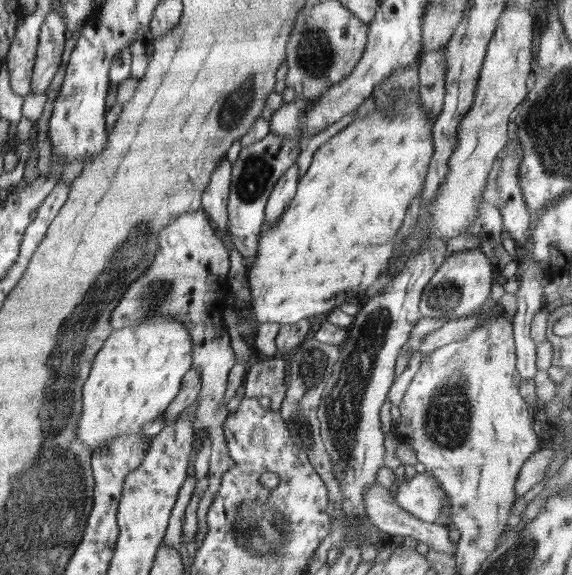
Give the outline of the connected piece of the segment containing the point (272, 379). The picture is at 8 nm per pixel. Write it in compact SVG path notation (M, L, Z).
M287 356L278 357L274 361L266 360L252 364L243 377L244 398L259 399L268 396L271 399L269 411L278 412L288 391L288 369Z

